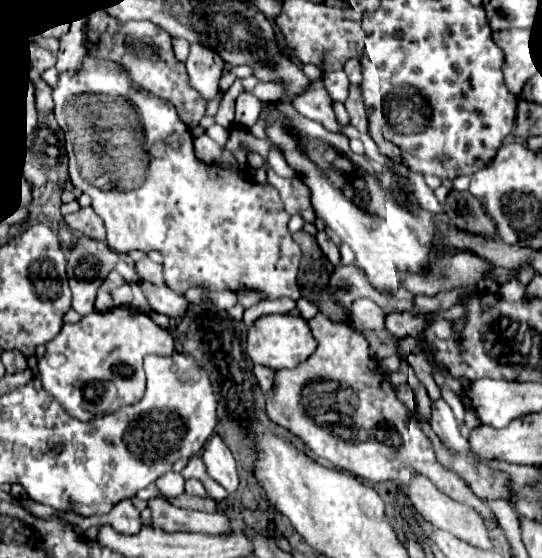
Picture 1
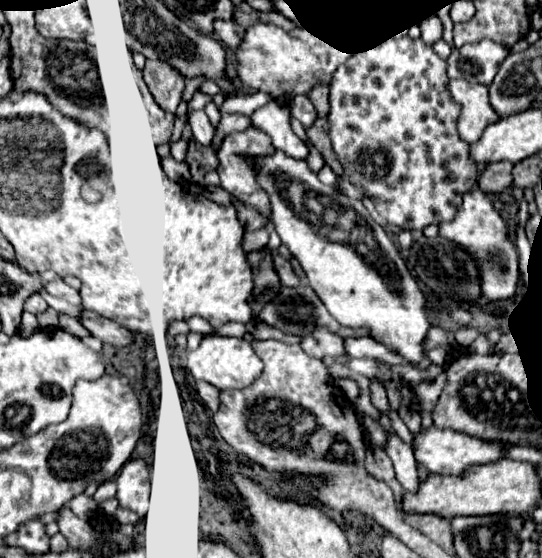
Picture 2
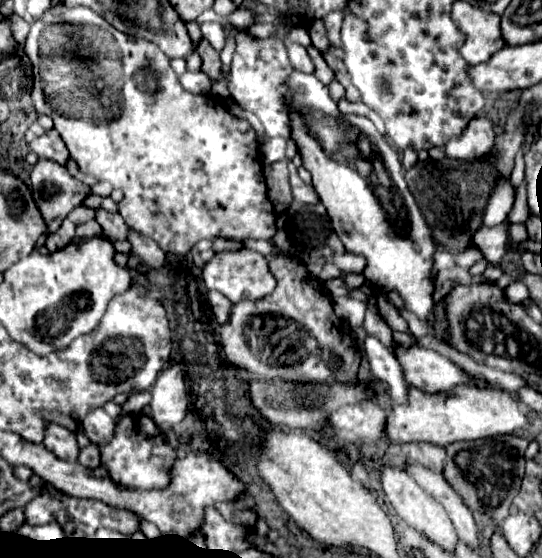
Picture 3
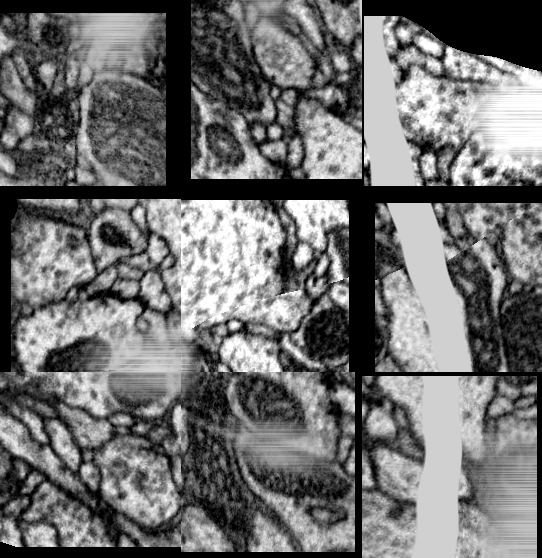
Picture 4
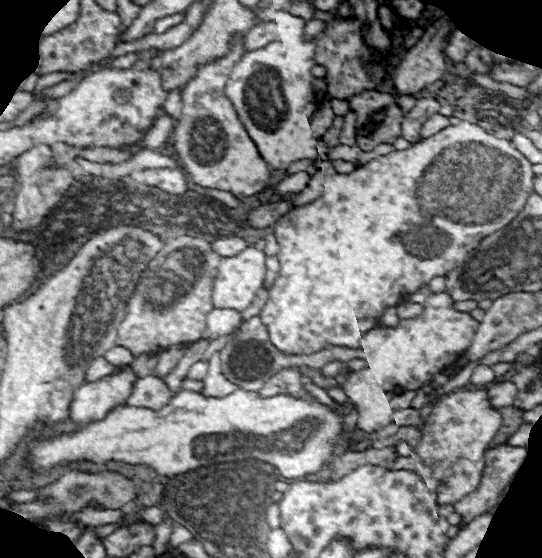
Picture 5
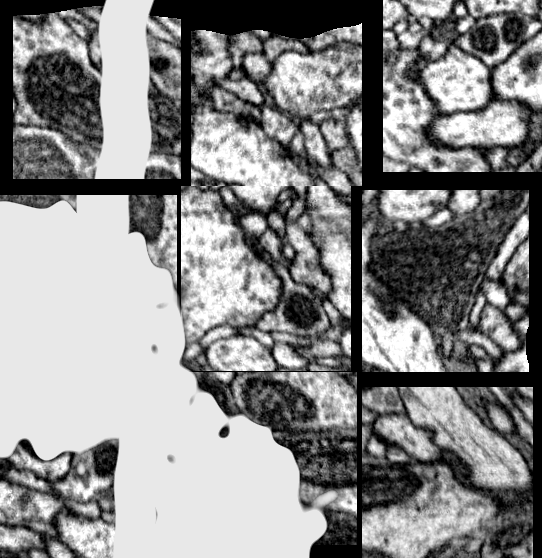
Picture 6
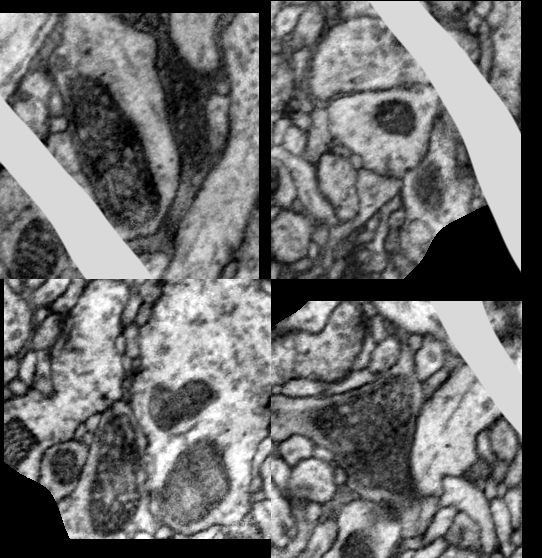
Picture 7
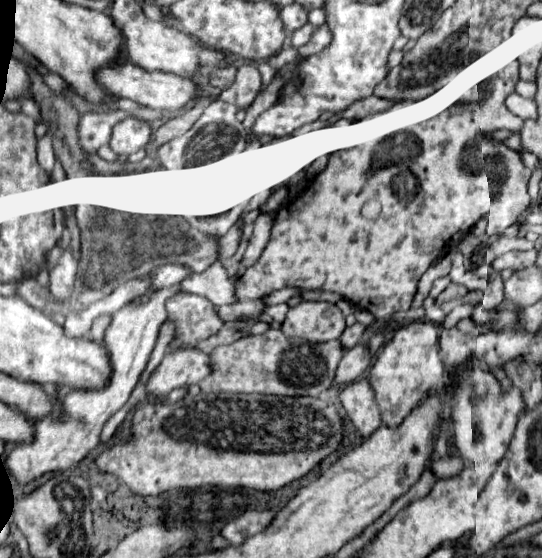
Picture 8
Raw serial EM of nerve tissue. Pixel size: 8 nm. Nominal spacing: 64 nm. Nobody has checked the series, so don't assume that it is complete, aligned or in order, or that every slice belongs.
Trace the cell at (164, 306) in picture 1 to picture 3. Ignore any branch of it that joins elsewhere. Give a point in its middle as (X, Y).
(154, 257)

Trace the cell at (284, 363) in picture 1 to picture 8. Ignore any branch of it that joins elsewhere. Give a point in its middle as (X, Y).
(315, 322)

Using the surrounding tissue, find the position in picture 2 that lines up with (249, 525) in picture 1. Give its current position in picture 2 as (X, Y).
(211, 546)

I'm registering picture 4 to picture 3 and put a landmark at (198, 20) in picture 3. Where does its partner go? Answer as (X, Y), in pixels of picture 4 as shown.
(283, 92)

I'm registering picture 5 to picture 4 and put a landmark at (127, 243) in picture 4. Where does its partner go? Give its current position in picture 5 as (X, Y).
(367, 126)

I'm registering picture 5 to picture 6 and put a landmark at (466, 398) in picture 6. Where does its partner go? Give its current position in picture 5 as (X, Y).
(107, 468)

